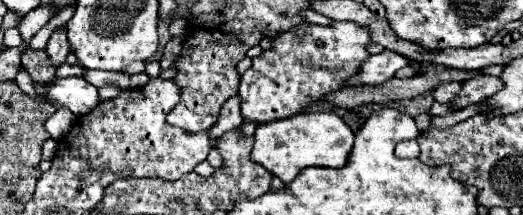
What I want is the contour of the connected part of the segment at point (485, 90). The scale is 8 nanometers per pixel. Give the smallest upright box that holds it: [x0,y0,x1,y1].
[452,76,504,108]

